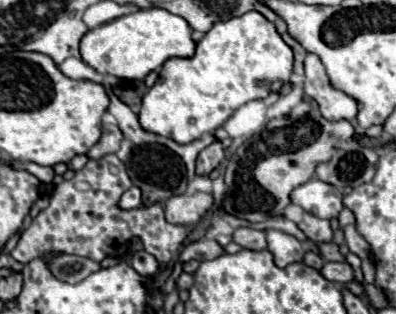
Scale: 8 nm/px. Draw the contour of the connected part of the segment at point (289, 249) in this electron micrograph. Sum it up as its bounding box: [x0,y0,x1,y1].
[268,231,306,267]

